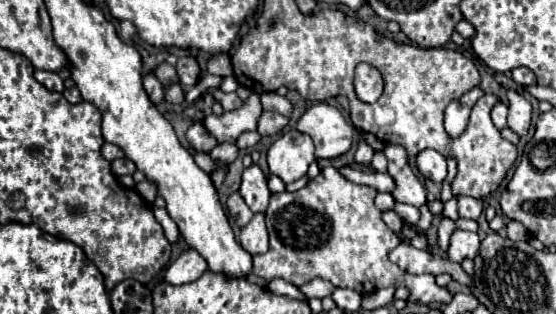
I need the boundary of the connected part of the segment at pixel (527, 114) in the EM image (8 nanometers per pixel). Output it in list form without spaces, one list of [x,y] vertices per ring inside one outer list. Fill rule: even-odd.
[[[506,89],[507,99],[509,101],[509,115],[507,115],[507,127],[513,129],[519,137],[525,137],[531,125],[531,103],[513,89]]]

